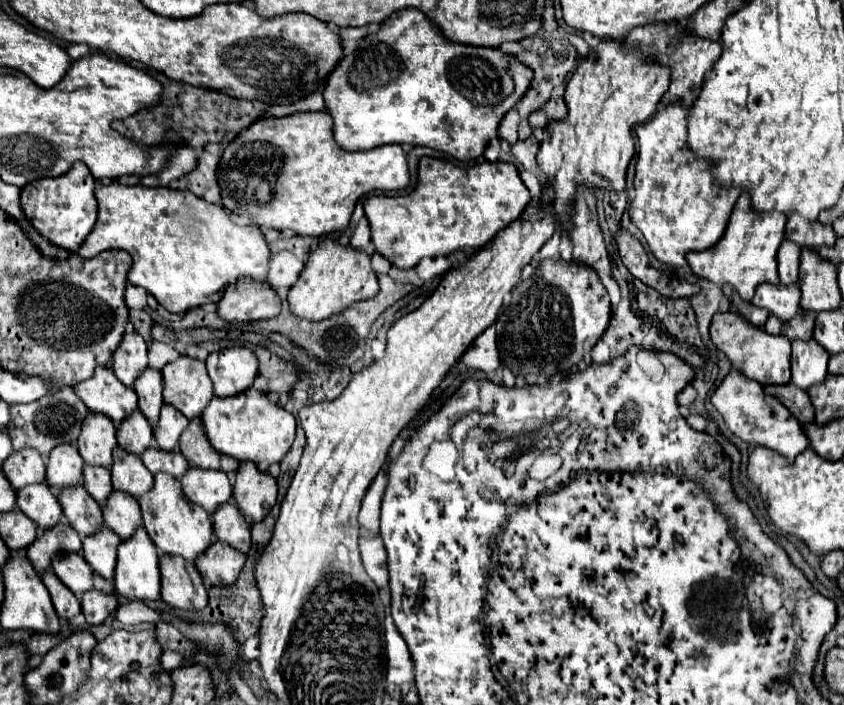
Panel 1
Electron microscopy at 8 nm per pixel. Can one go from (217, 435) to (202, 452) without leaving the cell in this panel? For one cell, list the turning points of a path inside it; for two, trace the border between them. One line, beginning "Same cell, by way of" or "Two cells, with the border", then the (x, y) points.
Two cells, with the border (200, 418), (209, 444), (219, 454), (230, 456), (240, 463)

